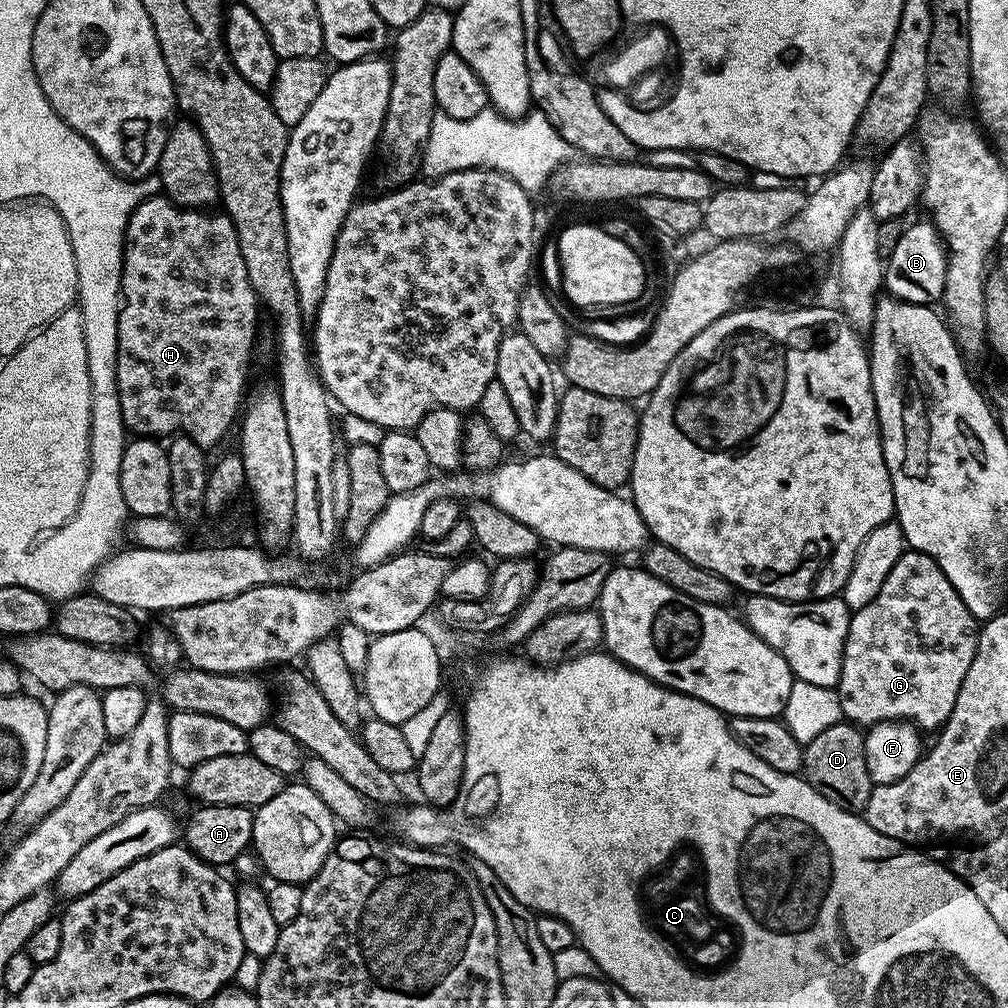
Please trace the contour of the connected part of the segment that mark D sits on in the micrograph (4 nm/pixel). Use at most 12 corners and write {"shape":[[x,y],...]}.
{"shape":[[851,722],[803,745],[802,775],[840,809],[863,813],[874,787]]}

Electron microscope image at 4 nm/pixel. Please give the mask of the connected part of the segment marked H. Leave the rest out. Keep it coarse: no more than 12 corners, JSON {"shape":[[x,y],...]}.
{"shape":[[163,194],[124,231],[116,385],[136,438],[211,450],[258,297],[235,224]]}

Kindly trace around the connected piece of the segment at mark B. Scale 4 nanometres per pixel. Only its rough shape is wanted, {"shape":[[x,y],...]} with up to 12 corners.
{"shape":[[927,219],[905,227],[883,287],[932,306],[943,297],[946,249]]}

